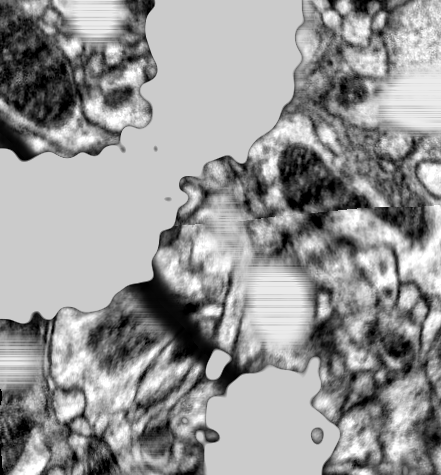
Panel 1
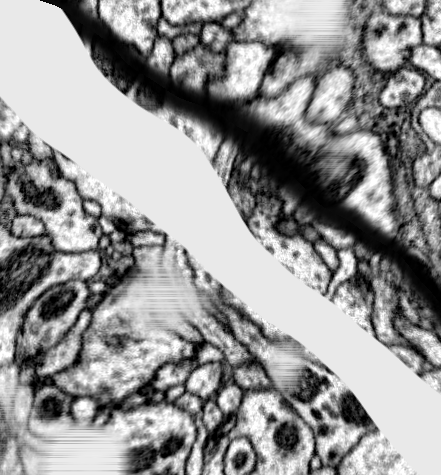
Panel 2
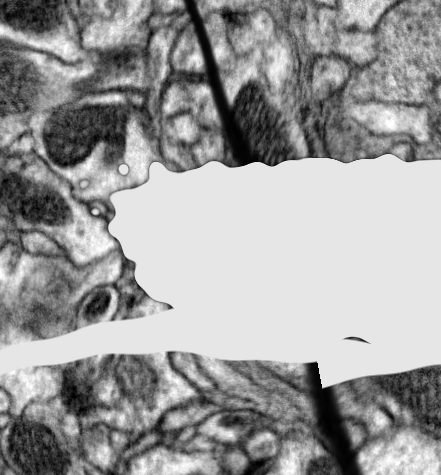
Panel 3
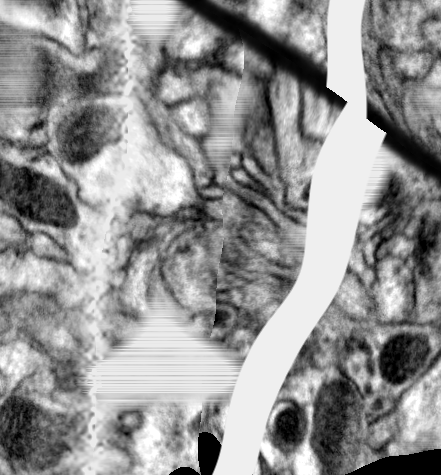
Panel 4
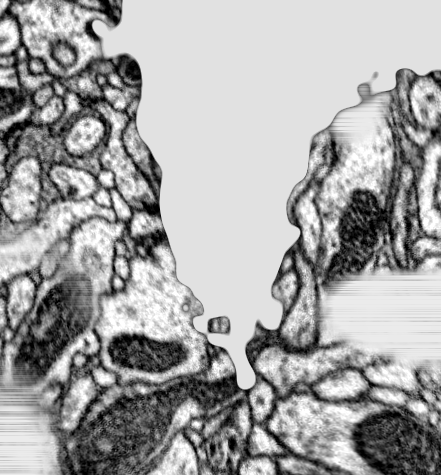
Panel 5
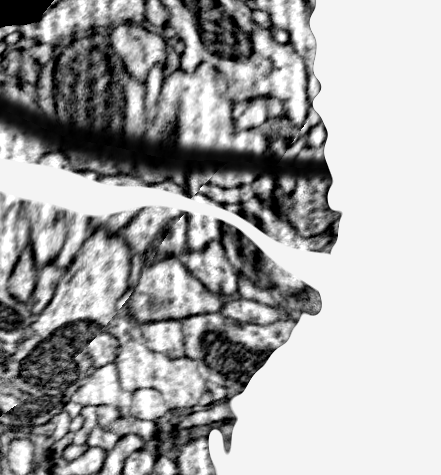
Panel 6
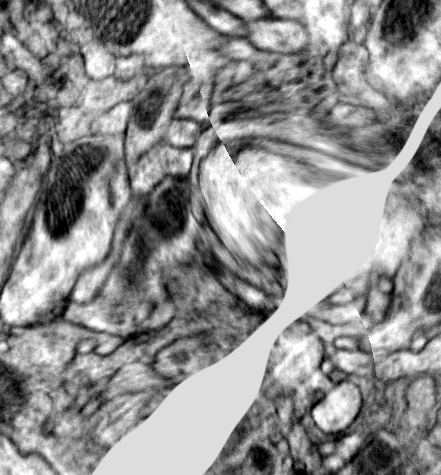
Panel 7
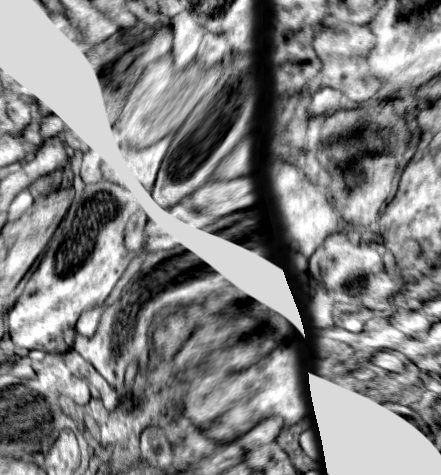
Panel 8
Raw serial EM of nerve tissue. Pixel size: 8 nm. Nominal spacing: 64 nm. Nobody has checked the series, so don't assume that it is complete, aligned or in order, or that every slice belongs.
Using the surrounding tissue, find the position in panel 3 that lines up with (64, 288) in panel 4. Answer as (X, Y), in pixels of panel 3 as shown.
(65, 284)

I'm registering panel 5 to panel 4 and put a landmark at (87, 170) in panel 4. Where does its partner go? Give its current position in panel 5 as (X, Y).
(120, 323)

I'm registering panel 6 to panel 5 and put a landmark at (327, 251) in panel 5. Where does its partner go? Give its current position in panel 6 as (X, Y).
(241, 327)

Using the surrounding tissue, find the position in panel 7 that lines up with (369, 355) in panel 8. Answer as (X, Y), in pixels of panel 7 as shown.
(407, 382)

